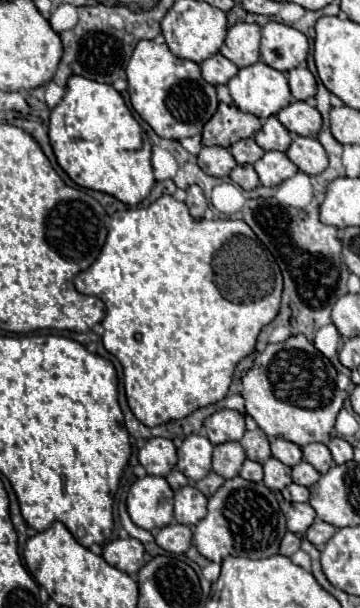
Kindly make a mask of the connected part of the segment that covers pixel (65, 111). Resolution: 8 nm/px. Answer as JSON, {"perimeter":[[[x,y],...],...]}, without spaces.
{"perimeter":[[[72,76],[68,80],[62,102],[50,112],[48,136],[50,136],[52,150],[56,154],[58,166],[70,176],[72,182],[76,182],[82,188],[106,192],[128,206],[136,206],[150,194],[156,182],[152,174],[152,164],[150,164],[152,146],[142,136],[142,128],[132,116],[132,112],[128,110],[124,98],[110,84],[100,84],[94,80],[86,80],[82,76]]]}

